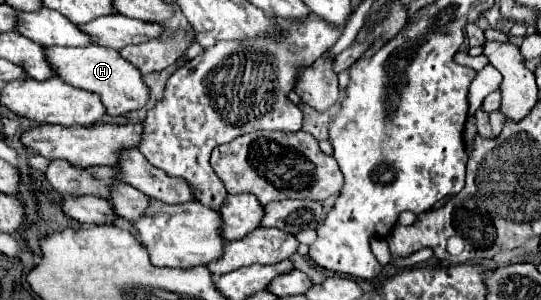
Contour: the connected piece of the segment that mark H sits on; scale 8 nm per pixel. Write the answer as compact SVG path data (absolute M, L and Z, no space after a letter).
M84 46L84 48L44 48L44 56L52 66L54 74L60 76L66 84L82 90L96 92L104 98L104 106L110 116L118 116L130 110L138 110L148 102L148 88L142 82L142 74L128 62L118 56L118 50Z

